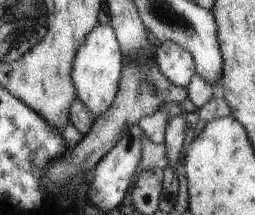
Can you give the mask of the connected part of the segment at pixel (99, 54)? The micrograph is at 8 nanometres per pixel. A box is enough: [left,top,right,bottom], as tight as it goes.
[73,23,123,116]

